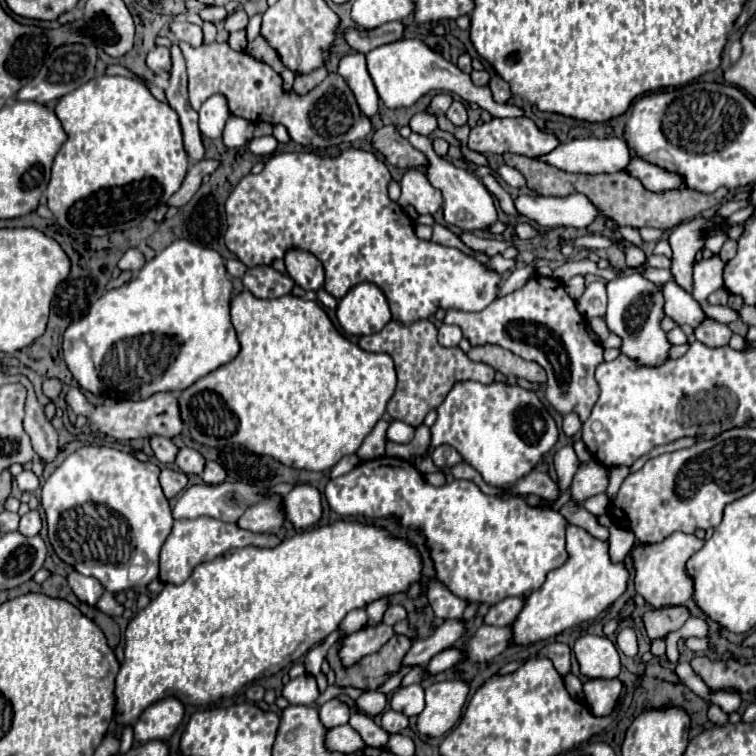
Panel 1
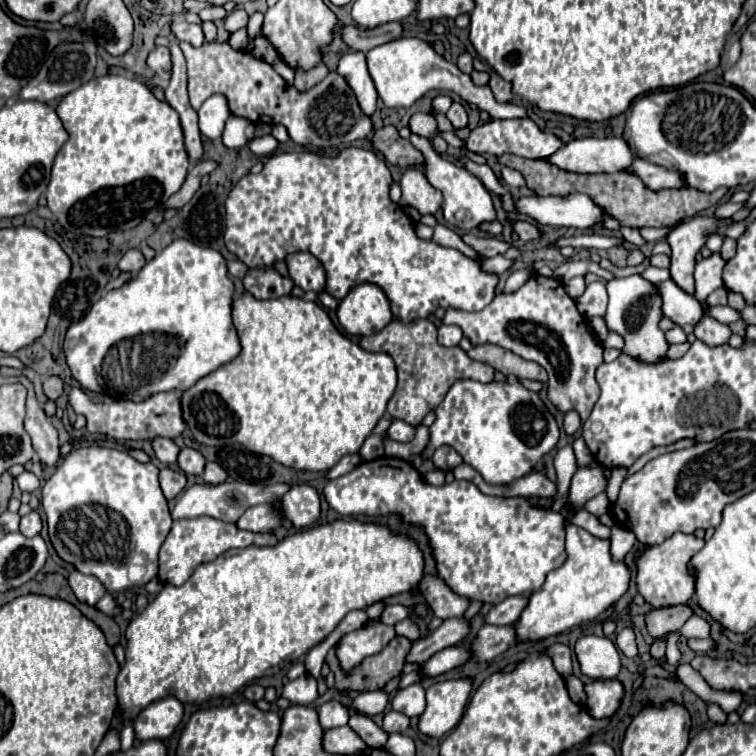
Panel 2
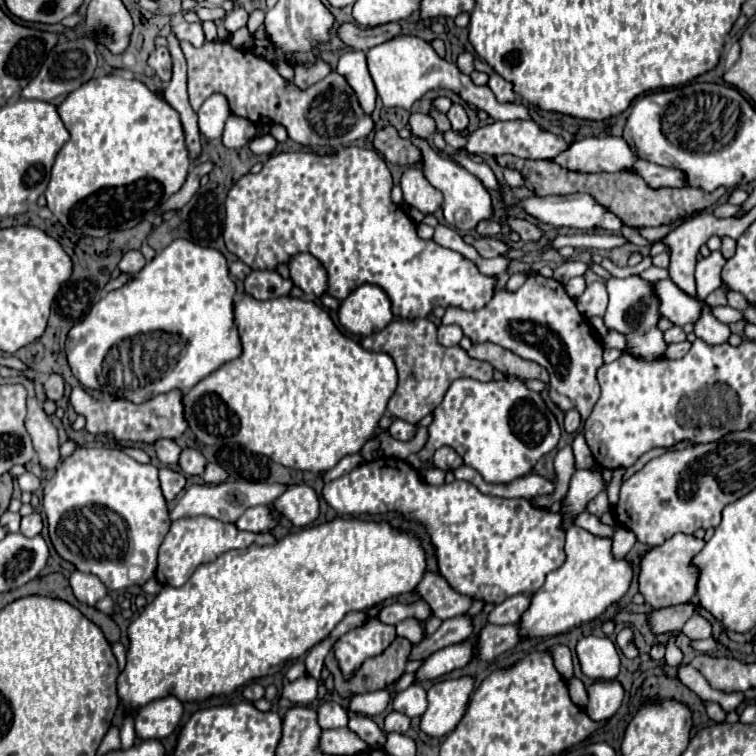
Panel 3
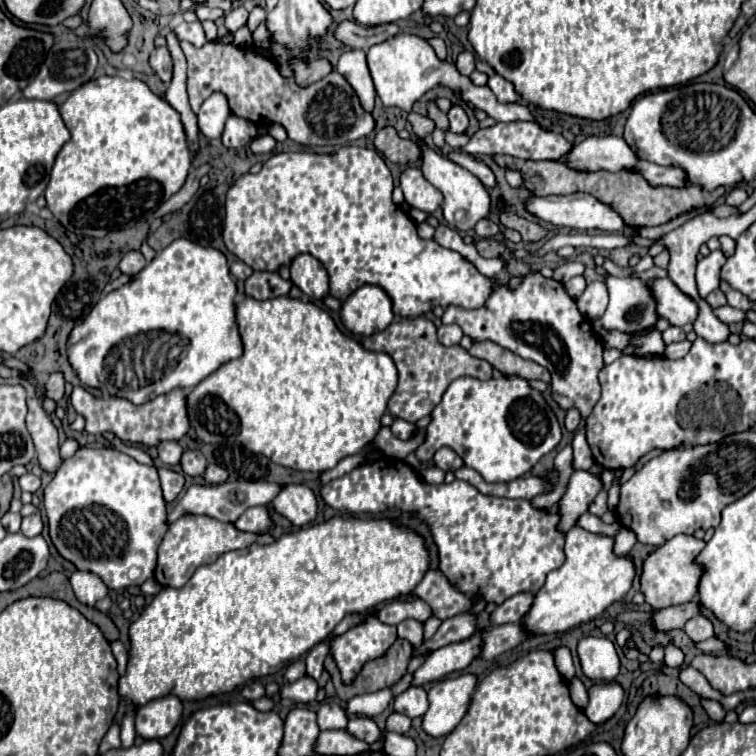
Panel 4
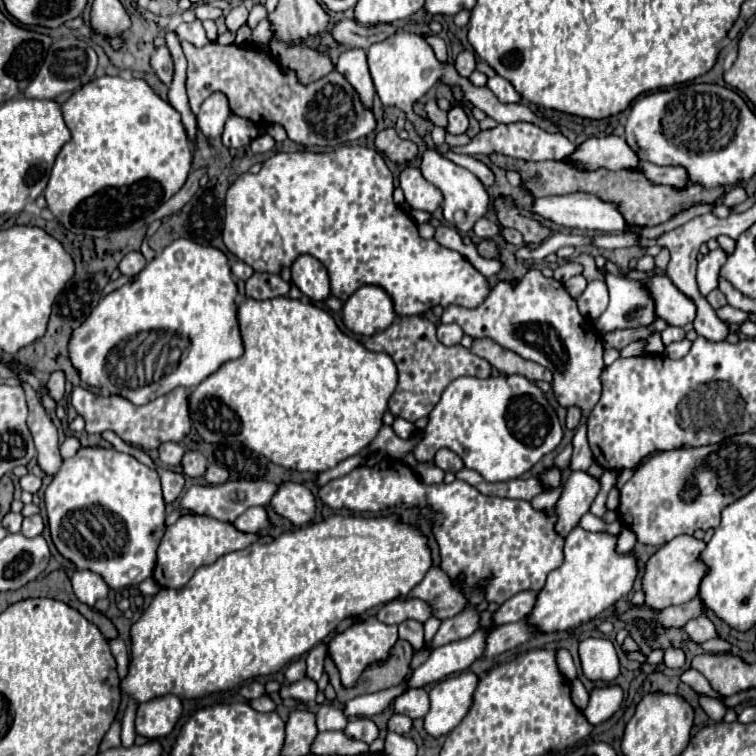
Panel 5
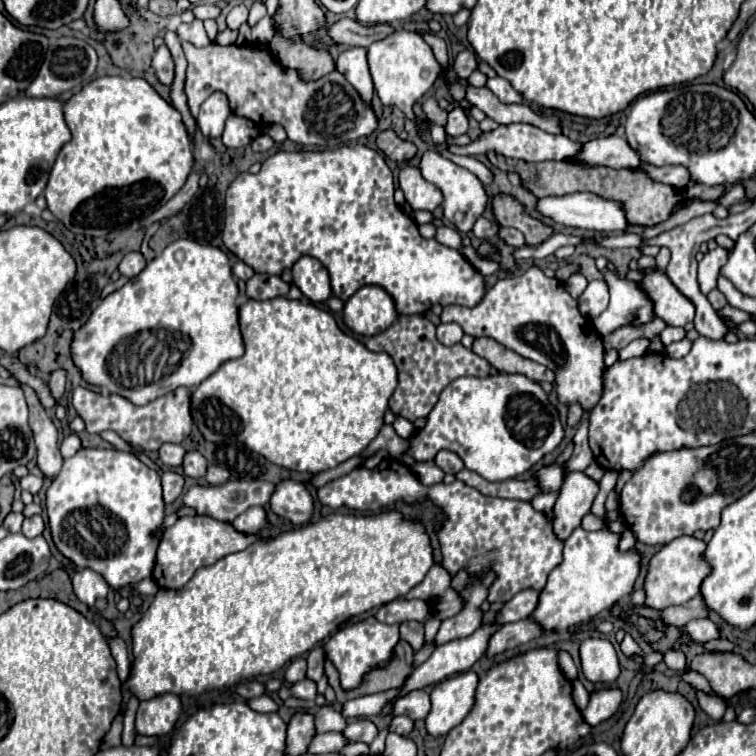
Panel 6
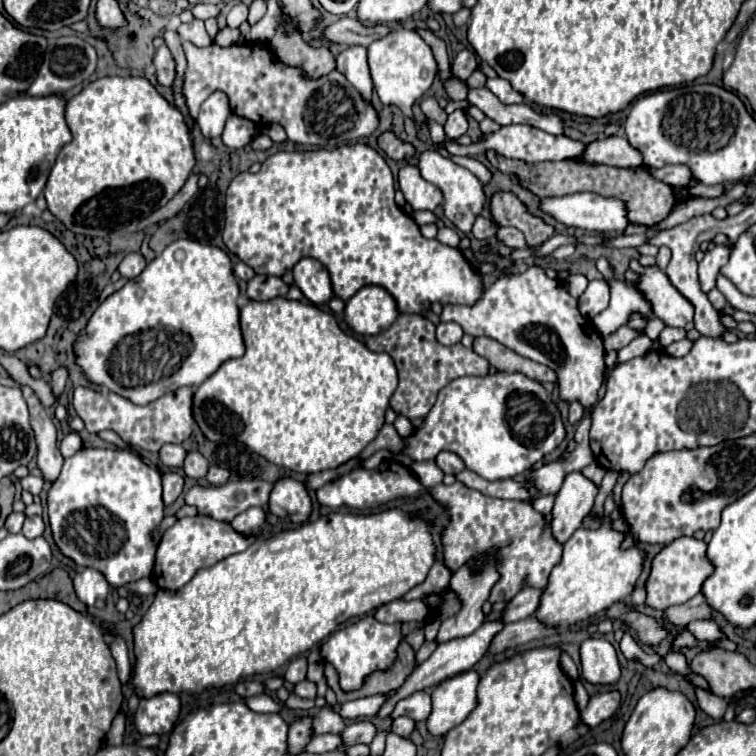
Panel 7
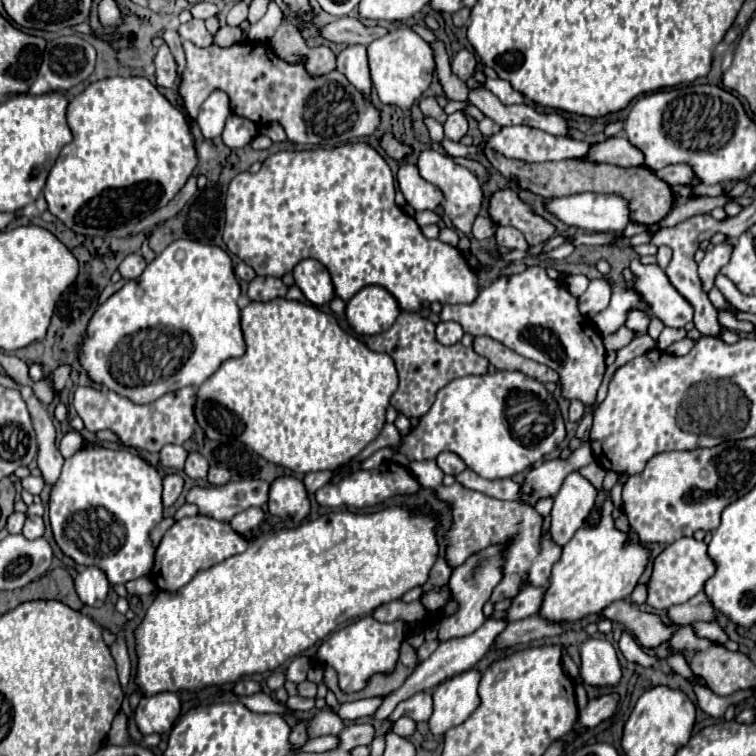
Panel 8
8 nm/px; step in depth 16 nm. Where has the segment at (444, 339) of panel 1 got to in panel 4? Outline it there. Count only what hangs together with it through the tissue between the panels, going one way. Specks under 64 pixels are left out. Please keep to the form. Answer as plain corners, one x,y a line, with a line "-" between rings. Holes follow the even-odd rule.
442,324
440,328
438,328
438,340
440,340
440,344
444,344
444,346
454,346
454,344
458,344
460,340
462,340
462,328
458,326
458,324
450,324
450,326
446,326
446,324

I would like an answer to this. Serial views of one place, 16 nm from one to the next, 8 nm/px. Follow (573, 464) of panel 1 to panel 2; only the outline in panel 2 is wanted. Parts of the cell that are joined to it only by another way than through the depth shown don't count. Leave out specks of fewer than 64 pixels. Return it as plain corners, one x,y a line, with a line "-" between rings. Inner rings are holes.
564,446
562,450
556,452
556,456
554,456
554,468
556,468
556,476
558,476
556,484
558,484
558,498
560,498
560,496
564,496
568,492
570,480
572,480
574,472
578,470
572,446

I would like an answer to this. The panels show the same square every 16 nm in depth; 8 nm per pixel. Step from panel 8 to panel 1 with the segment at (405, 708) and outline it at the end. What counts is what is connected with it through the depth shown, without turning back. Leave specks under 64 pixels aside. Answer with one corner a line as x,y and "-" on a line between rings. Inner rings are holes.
420,684
398,686
390,696
392,710
408,710
408,716
418,716
424,710
424,688

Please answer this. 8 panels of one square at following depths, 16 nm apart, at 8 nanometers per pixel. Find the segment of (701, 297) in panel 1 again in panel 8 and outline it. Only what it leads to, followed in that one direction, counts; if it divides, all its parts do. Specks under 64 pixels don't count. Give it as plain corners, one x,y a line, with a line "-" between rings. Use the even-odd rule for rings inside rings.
732,242
718,244
712,250
708,250
706,256
704,256
704,260
698,264
698,276
700,276
700,282
702,282
704,292
710,292
710,288
714,288
716,274
720,272
720,268
724,264
728,264
730,254
732,254
732,248
734,248

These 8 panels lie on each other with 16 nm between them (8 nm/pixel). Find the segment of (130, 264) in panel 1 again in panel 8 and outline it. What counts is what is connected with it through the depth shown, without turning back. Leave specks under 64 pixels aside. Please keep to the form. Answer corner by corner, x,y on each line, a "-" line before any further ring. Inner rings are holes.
128,254
122,260
122,264
120,264
118,270
120,270
122,278
134,280
134,278
138,278
144,272
144,268
146,268
146,262
144,262
144,258
140,254

